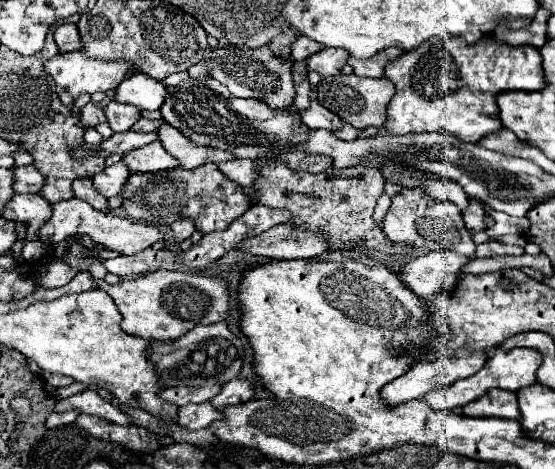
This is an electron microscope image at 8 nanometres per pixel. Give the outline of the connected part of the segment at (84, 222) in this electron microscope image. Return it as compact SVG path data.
M72 197L70 201L60 201L58 205L54 205L54 217L50 217L50 221L46 221L46 225L42 225L42 229L38 231L38 237L46 245L54 245L70 235L76 235L76 233L86 233L92 237L92 241L96 241L112 251L118 251L120 255L134 255L142 249L152 247L156 241L164 239L164 233L160 229L156 229L154 225L120 219L112 213L100 213L90 203L76 199L76 197Z

